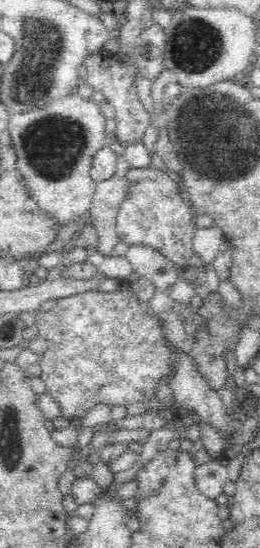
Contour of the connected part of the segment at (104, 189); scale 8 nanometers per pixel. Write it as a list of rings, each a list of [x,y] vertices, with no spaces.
[[[117,157],[117,171],[111,179],[107,181],[99,181],[95,185],[95,195],[91,201],[91,225],[95,227],[97,235],[99,235],[99,245],[97,245],[97,253],[99,255],[113,255],[115,245],[119,243],[117,235],[115,235],[115,215],[117,215],[117,205],[119,201],[125,197],[127,193],[127,171],[129,171],[129,163],[125,157]]]

